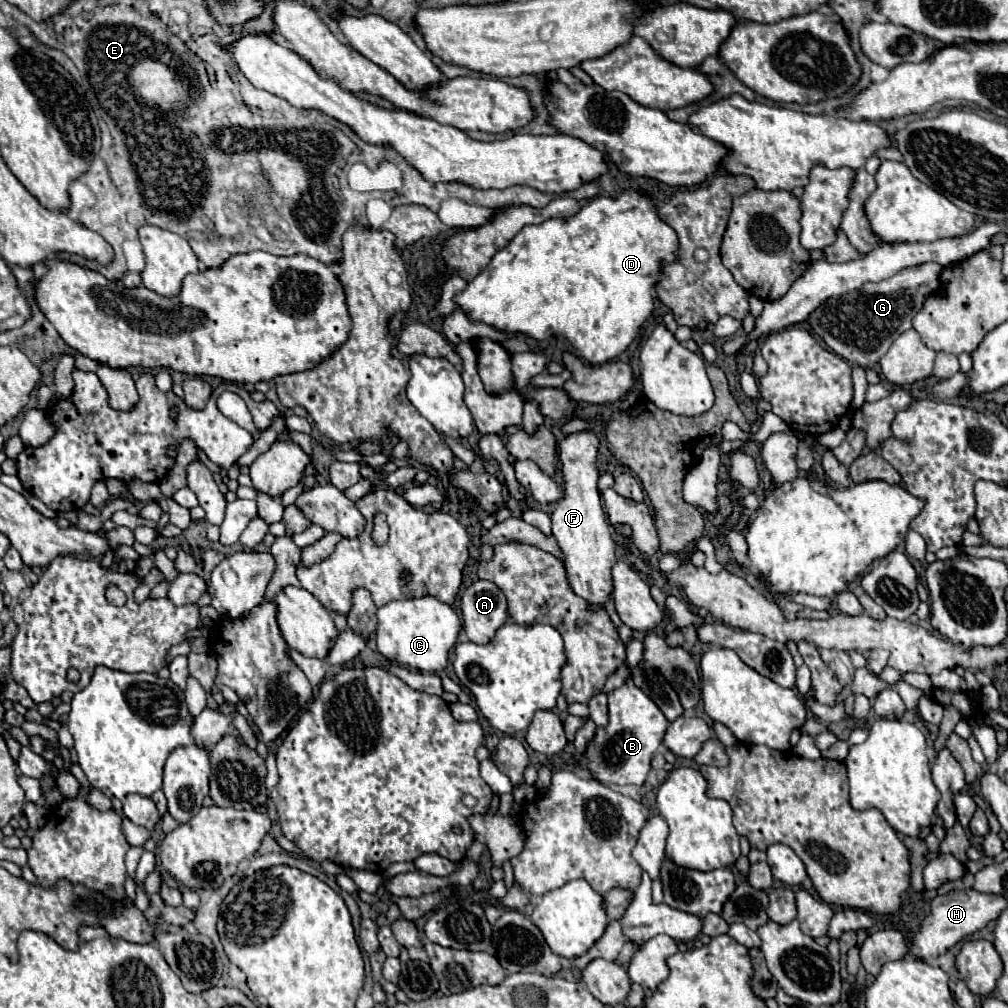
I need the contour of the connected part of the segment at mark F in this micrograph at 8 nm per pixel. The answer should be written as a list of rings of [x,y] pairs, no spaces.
[[[573,432],[559,442],[559,460],[563,472],[563,496],[557,500],[551,512],[553,536],[557,538],[561,550],[565,552],[565,570],[573,590],[583,596],[591,608],[603,604],[611,590],[611,566],[617,562],[615,542],[611,540],[609,524],[601,508],[599,496],[599,468],[597,468],[597,448],[599,438],[593,432]]]

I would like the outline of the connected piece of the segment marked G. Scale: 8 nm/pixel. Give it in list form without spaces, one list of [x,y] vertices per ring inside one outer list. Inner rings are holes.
[[[921,264],[905,268],[889,280],[869,282],[849,294],[829,298],[809,314],[809,330],[849,364],[871,368],[871,364],[879,362],[879,358],[889,350],[893,340],[911,328],[911,318],[917,314],[917,306],[921,306],[925,296],[937,288],[939,272],[939,264]]]

